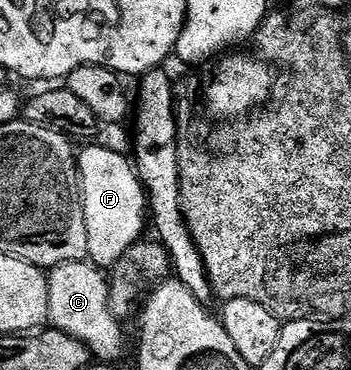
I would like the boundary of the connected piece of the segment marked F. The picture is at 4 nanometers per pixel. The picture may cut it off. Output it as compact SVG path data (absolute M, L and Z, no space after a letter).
M93 146L79 158L79 197L85 207L85 231L87 232L88 261L98 268L113 266L121 257L128 255L133 247L142 241L145 226L147 230L147 191L132 161L129 162L117 150L105 146Z

